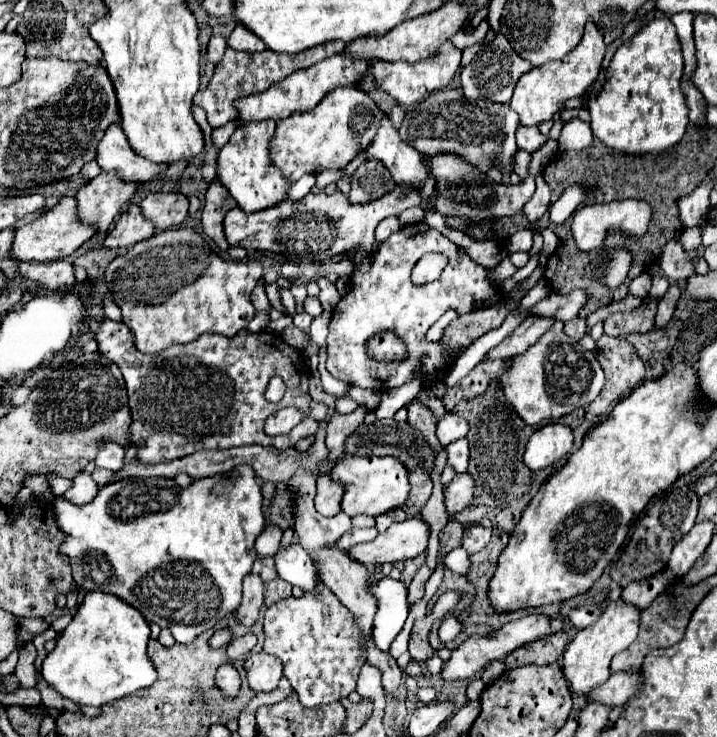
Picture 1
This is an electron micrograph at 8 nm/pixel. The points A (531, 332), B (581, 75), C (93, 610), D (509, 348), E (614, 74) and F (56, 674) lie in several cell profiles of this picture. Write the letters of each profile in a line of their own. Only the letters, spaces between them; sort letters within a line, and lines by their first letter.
A D
B
C F
E

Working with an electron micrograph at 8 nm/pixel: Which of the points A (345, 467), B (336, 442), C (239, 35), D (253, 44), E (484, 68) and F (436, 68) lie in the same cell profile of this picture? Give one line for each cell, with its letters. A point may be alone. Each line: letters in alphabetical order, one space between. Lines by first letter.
A
B
C D
E
F

